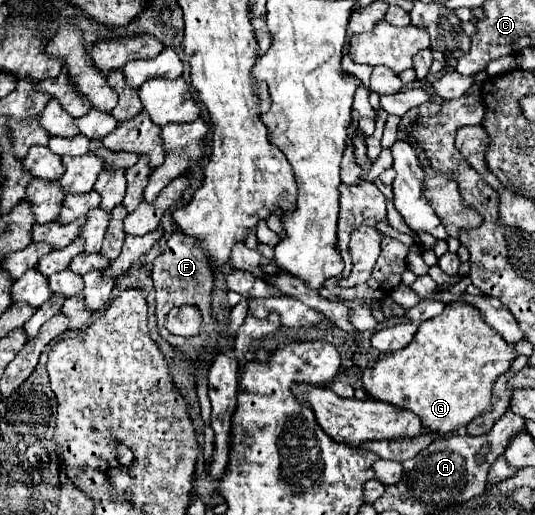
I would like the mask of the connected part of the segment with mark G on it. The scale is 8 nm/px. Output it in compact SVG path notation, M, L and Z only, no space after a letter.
M455 301L445 305L445 311L441 315L423 321L407 347L381 355L373 367L367 367L363 371L361 379L363 389L371 399L381 399L395 407L409 409L419 415L425 431L445 435L465 427L469 421L491 409L491 387L495 379L511 367L515 357L517 351L509 347L505 339L481 319L475 307L465 305L463 301Z

